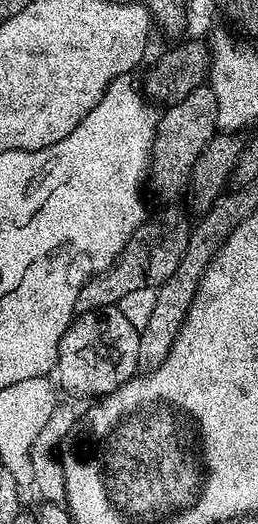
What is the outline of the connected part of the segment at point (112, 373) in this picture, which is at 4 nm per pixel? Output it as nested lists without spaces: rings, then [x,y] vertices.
[[[105,306],[102,310],[77,314],[65,329],[57,349],[55,378],[61,390],[77,398],[104,398],[138,373],[138,356],[139,331],[117,306]]]

